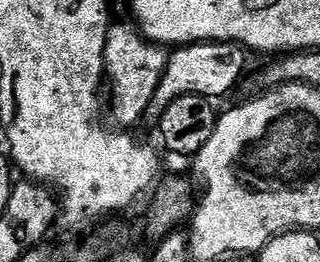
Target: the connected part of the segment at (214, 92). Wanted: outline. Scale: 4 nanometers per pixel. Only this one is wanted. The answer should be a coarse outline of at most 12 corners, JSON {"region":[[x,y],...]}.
{"region":[[236,43],[171,50],[149,114],[177,98],[218,101],[241,81],[247,52]]}

